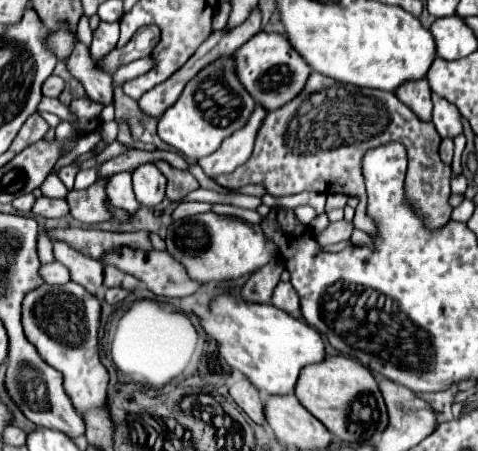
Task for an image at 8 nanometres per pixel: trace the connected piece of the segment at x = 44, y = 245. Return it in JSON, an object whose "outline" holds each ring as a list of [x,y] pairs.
{"outline":[[[41,229],[41,233],[39,233],[37,253],[39,253],[39,261],[41,263],[53,263],[55,261],[55,257],[53,257],[53,243],[51,243],[51,239],[47,239],[45,229]]]}

